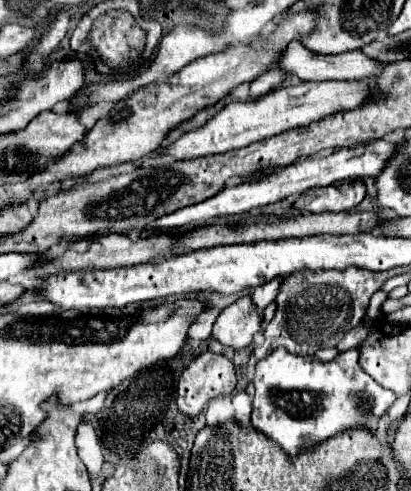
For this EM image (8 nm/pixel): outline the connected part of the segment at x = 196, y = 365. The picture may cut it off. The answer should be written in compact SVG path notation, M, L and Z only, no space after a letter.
M204 352L200 354L198 358L194 358L190 362L190 366L180 374L180 380L178 380L178 390L176 390L176 406L178 410L186 416L186 418L196 418L204 406L220 396L220 394L232 394L236 386L236 374L234 374L234 364L226 358L226 356L220 356L220 354L212 354L212 352Z

